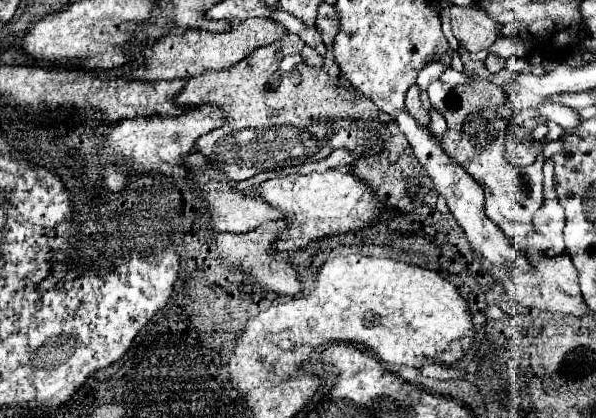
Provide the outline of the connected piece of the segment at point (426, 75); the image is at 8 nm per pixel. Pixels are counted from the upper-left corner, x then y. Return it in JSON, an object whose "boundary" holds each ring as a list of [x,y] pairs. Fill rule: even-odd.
{"boundary":[[[430,64],[430,66],[426,66],[426,68],[420,70],[420,74],[416,78],[416,84],[420,88],[420,102],[422,104],[426,104],[426,88],[428,88],[428,84],[434,82],[434,80],[438,80],[442,70],[446,70],[444,64]]]}

